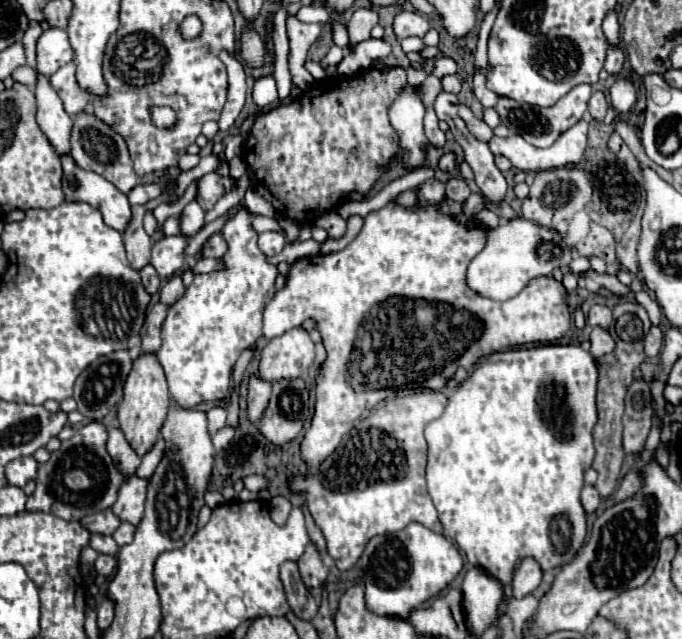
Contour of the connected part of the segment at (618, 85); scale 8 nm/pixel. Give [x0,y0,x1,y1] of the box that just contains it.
[610,79,636,115]

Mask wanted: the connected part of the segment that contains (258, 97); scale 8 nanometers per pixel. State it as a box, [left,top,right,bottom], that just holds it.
[252,75,278,107]

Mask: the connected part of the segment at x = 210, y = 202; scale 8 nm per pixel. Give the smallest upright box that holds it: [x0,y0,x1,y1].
[196,173,236,211]

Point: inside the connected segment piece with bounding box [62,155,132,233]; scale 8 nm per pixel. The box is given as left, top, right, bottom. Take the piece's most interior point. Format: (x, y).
(79, 185)

